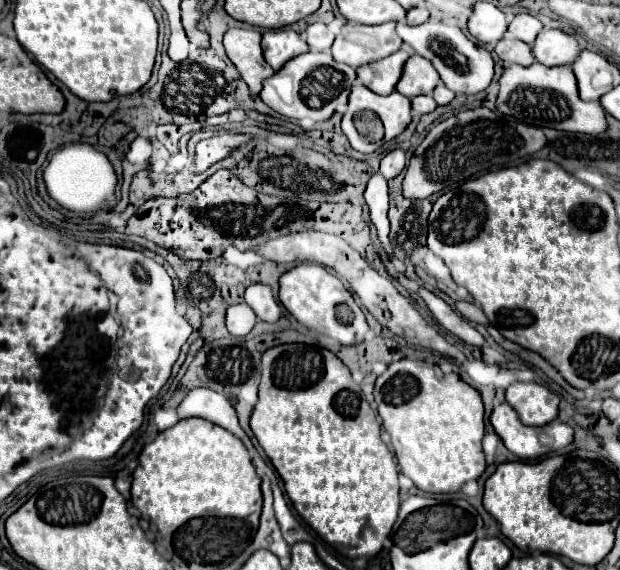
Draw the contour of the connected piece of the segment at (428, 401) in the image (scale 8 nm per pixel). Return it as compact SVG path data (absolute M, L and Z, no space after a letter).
M401 359L387 367L383 375L375 381L375 403L383 419L383 427L391 435L397 463L421 491L427 493L451 493L471 479L477 479L485 471L485 455L481 449L481 439L485 433L483 421L483 401L481 395L461 381L455 373L443 373L437 365L415 359Z

